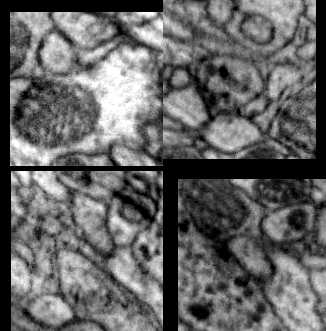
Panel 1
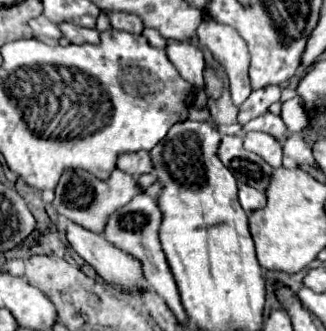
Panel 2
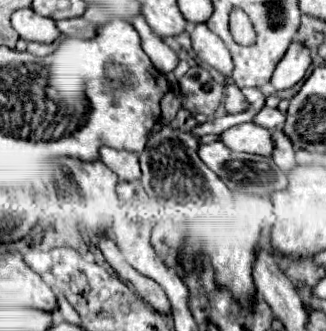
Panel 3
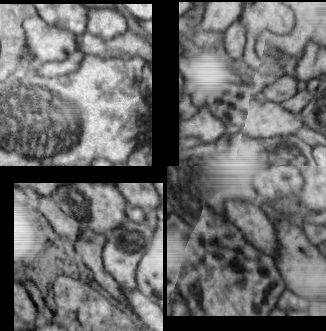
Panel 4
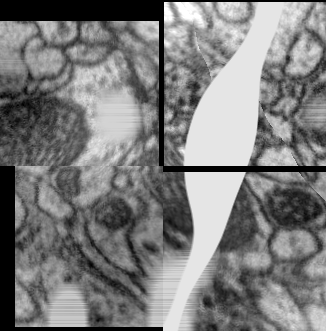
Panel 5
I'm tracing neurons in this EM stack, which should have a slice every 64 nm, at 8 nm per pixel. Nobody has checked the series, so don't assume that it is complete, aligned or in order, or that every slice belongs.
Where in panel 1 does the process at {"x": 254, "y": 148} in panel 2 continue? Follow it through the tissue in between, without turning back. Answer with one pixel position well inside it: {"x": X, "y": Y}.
{"x": 229, "y": 133}

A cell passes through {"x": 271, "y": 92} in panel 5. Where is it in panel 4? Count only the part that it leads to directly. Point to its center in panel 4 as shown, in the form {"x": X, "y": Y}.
{"x": 284, "y": 88}

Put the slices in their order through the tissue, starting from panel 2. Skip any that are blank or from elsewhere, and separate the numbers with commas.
2, 3, 5, 4, 1

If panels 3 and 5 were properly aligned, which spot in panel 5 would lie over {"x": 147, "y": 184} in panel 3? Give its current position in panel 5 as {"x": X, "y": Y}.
{"x": 144, "y": 176}

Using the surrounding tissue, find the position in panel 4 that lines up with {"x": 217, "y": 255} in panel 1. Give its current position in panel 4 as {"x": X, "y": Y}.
{"x": 209, "y": 209}

